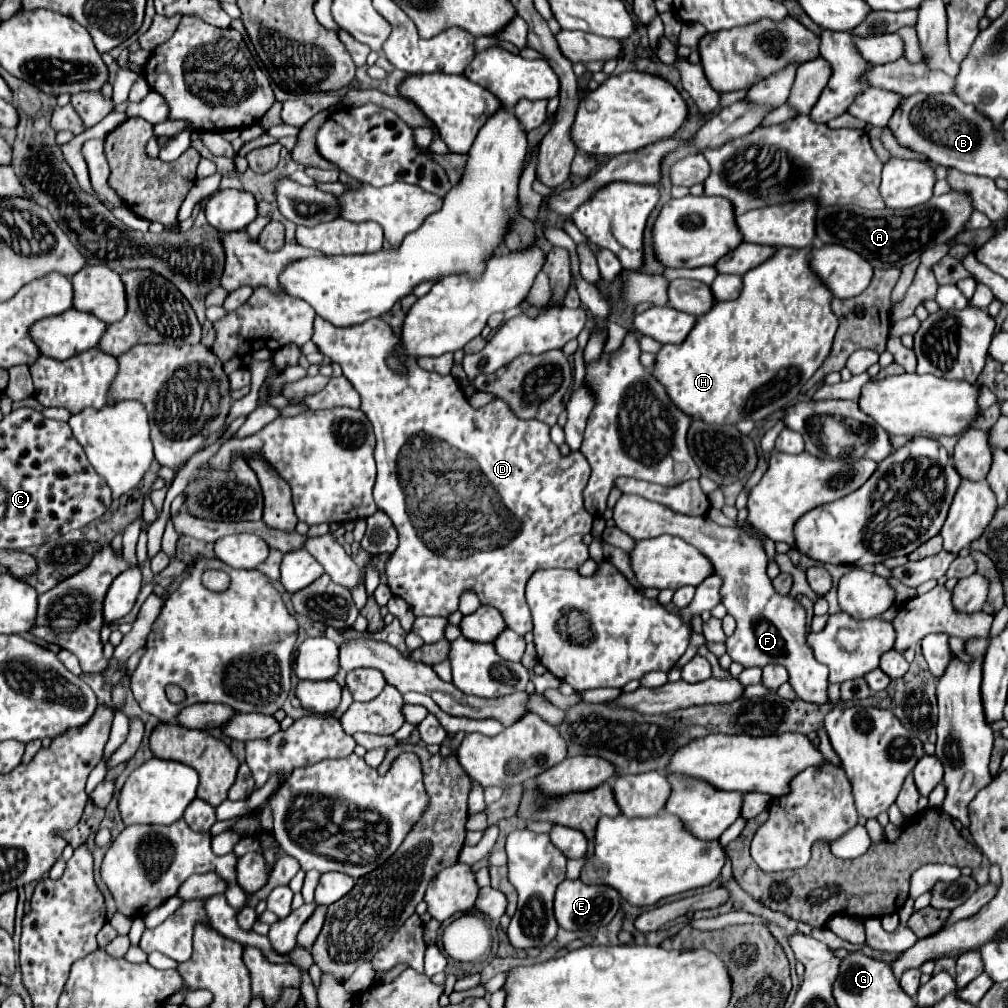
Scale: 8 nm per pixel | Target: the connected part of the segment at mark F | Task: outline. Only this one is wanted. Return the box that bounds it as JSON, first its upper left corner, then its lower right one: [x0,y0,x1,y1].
[613,495,829,703]

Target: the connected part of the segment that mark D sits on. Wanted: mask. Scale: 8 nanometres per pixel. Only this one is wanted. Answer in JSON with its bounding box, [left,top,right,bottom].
[313,317,593,635]

